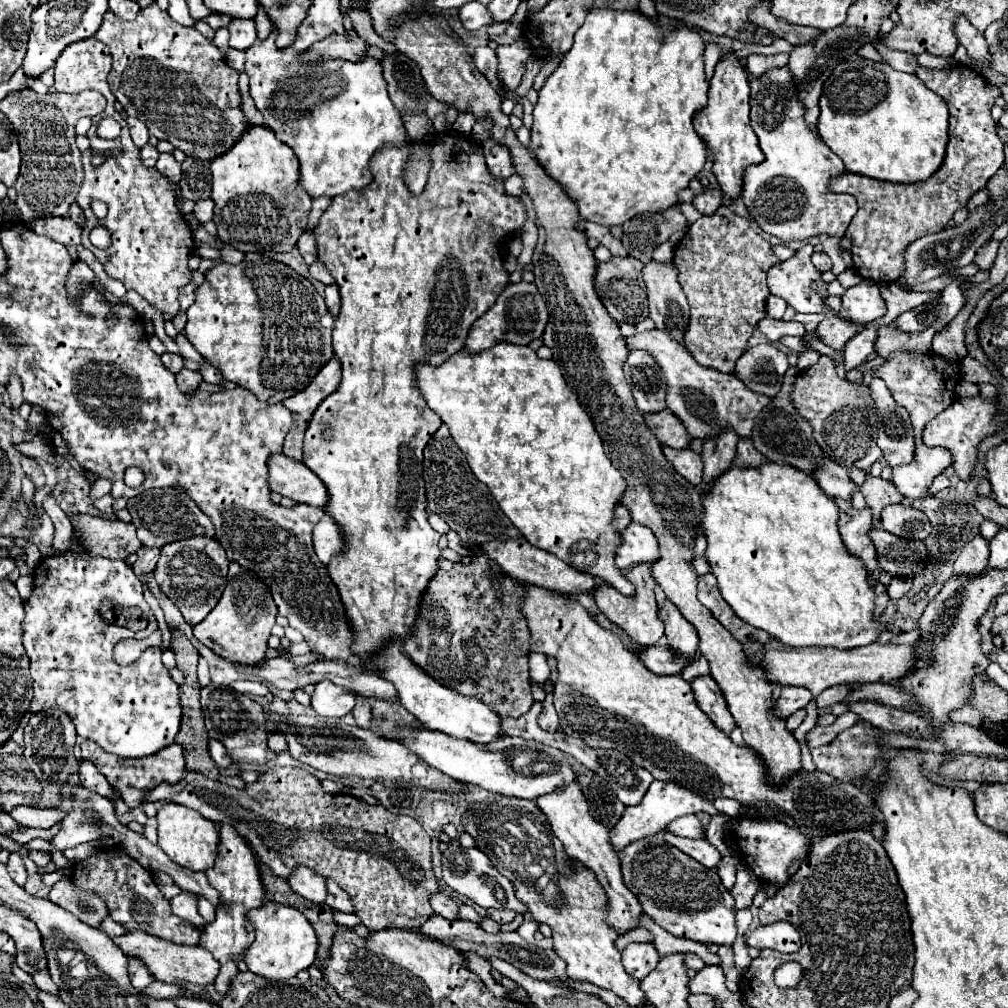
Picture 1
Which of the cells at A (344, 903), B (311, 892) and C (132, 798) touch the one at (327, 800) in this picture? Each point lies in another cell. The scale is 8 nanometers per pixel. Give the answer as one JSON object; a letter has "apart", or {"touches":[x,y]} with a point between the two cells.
{"A":{"touches":[345,892]},"B":{"touches":[309,868]},"C":{"touches":[161,782]}}

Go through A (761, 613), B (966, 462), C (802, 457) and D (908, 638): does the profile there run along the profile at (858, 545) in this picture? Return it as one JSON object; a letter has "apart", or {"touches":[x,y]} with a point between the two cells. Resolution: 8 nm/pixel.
{"A":{"touches":[846,548]},"B":"apart","C":"apart","D":"apart"}

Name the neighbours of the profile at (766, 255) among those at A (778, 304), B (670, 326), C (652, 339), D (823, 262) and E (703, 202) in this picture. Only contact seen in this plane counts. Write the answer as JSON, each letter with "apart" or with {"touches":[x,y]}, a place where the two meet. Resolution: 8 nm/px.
{"A":{"touches":[765,304]},"B":{"touches":[686,299]},"C":{"touches":[702,364]},"D":"apart","E":{"touches":[712,212]}}

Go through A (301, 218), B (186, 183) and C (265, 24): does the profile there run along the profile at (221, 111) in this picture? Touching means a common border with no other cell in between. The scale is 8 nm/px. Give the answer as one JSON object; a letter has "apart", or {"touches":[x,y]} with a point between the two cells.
{"A":{"touches":[232,144]},"B":{"touches":[198,158]},"C":"apart"}

